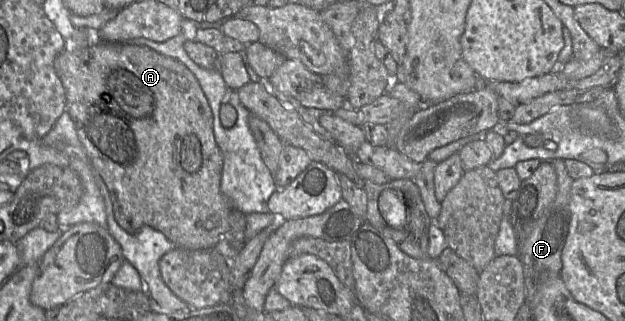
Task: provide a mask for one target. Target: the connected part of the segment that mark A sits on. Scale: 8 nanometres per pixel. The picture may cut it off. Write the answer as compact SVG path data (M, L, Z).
M102 40L93 41L92 44L72 51L64 49L55 58L54 68L65 89L65 110L74 121L79 140L94 170L101 176L108 189L114 216L120 227L127 233L134 234L143 226L150 226L163 233L176 247L191 250L215 247L229 229L229 216L233 207L220 189L223 155L214 137L212 109L195 75L181 62L147 46Z

